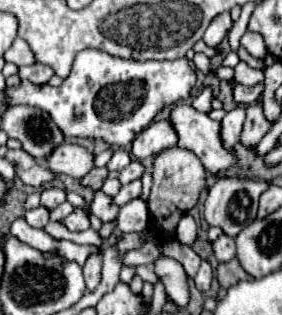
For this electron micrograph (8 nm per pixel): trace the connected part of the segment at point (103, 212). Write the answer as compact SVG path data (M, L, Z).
M102 190L94 192L94 202L92 202L92 212L96 218L100 218L102 222L114 222L116 216L118 216L118 210L116 204L112 204L112 198L106 196Z

